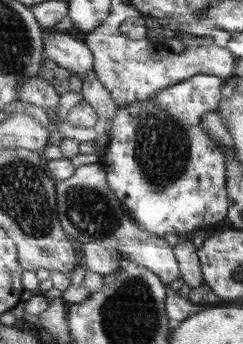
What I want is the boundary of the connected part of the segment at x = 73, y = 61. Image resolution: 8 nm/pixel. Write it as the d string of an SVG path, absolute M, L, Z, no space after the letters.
M59 31L49 33L45 37L45 51L50 60L67 70L71 70L84 80L90 70L94 70L94 54L83 38L79 38L73 31Z

